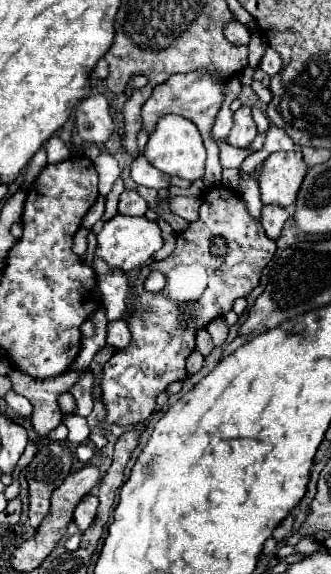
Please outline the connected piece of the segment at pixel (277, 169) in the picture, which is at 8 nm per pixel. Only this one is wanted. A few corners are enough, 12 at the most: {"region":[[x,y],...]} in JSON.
{"region":[[299,147],[269,155],[261,201],[291,207],[307,165]]}

